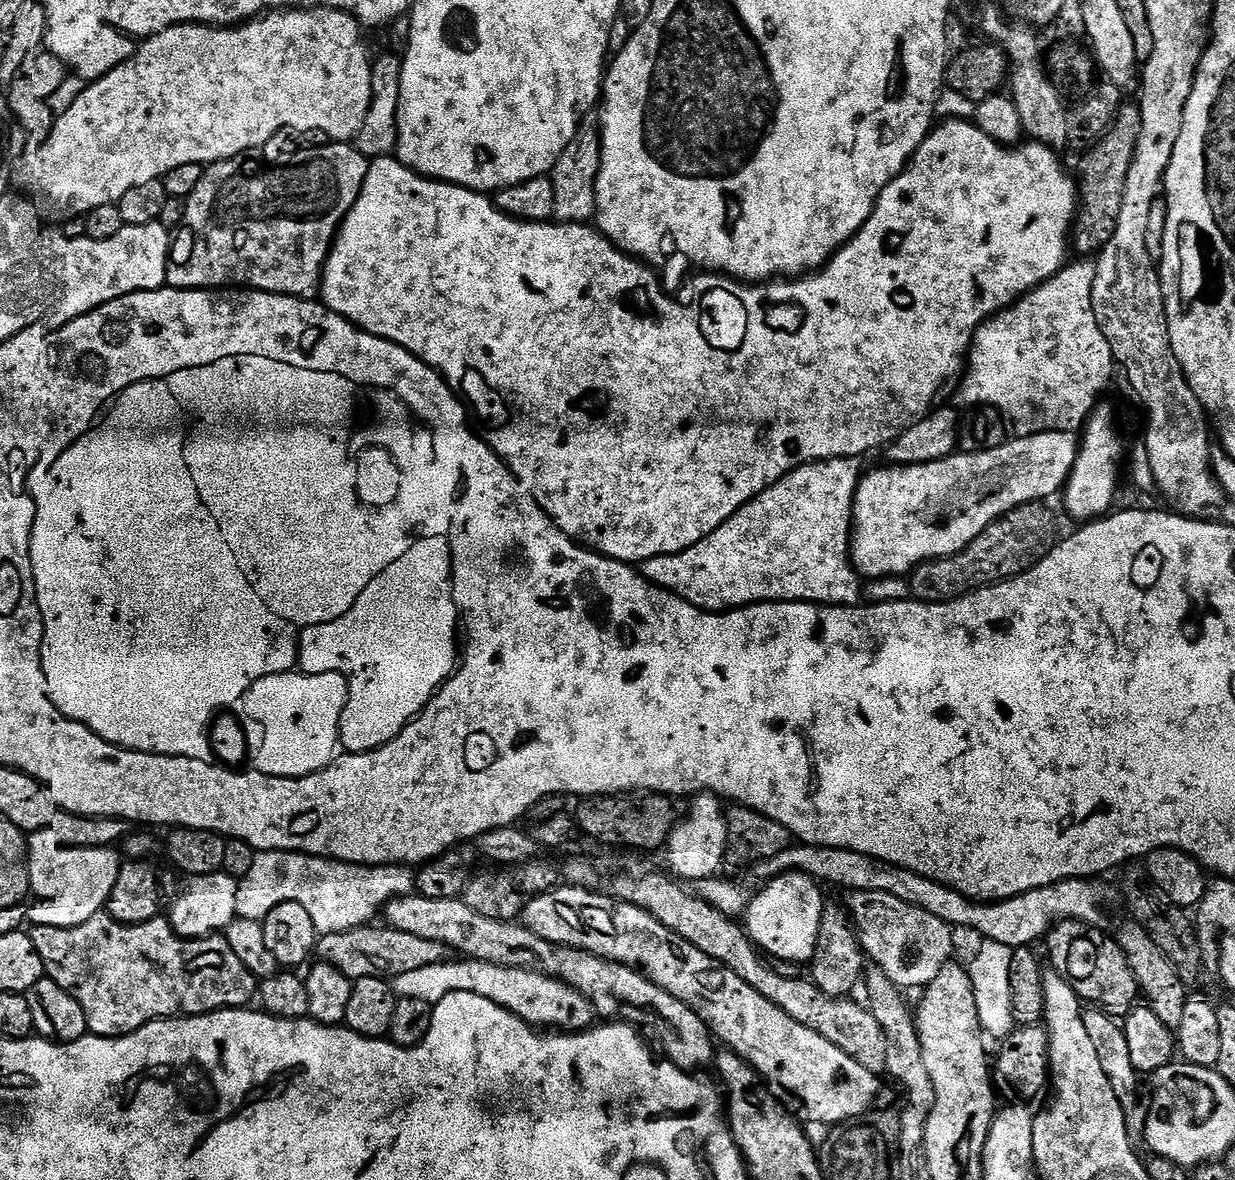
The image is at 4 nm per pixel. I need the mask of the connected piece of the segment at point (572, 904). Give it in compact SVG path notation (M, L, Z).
M561 886L531 897L522 913L524 927L552 944L578 948L591 956L601 956L643 972L649 980L696 1009L716 1036L764 1052L764 1060L772 1060L788 1080L796 1080L800 1088L808 1088L828 1116L836 1116L836 1080L885 1083L886 1072L879 1063L876 1065L867 1055L849 1051L838 1038L824 1037L792 1020L786 1010L750 986L733 965L700 949L646 909L592 890L588 886Z

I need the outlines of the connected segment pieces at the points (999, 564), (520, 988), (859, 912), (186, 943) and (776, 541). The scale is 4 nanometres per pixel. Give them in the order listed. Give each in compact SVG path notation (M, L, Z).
M1047 503L1017 504L1012 511L1005 512L1000 519L995 520L990 526L986 526L986 530L982 530L982 534L978 534L978 538L974 538L974 542L967 544L961 552L955 552L953 556L926 560L923 564L916 565L910 576L913 593L920 598L955 598L993 582L1011 578L1031 568L1045 552L1049 551L1050 545L1057 539L1056 516L1044 504Z
M467 958L454 960L434 966L422 966L422 970L402 974L398 977L399 995L422 998L436 1005L451 992L473 992L495 1000L503 1008L510 1009L515 1016L521 1016L524 1023L540 1030L583 1032L584 1029L593 1027L597 1019L598 1013L592 1001L566 980L530 968L503 968L497 964L484 964L481 960Z
M861 887L851 893L846 907L856 925L867 955L877 960L879 967L903 989L923 989L938 974L938 970L953 959L953 925L912 903L911 899L885 892L883 888Z
M107 911L78 926L35 925L30 935L34 950L42 958L44 975L58 982L82 1010L86 1010L88 1030L94 1036L129 1036L155 1020L205 1016L222 1008L242 1008L251 1005L258 992L258 977L242 966L238 954L230 950L223 935L184 939L172 928L168 918L148 920L145 924L119 924Z
M833 456L831 460L818 460L811 464L801 464L794 471L786 473L777 484L759 492L749 504L743 504L718 530L714 530L706 538L696 544L688 545L686 550L669 556L659 556L644 561L644 577L658 588L665 588L667 592L674 592L686 602L704 609L706 612L727 612L734 608L743 608L745 604L759 604L761 602L775 602L778 600L806 600L821 604L842 604L852 606L861 599L862 580L852 566L850 555L850 541L852 539L852 503L856 497L856 486L862 475L861 461L854 456Z

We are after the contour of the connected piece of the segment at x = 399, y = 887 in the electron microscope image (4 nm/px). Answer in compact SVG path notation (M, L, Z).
M257 852L254 867L250 870L250 874L246 874L246 878L238 881L237 886L237 912L239 918L250 918L251 920L259 920L263 922L270 914L270 910L274 910L274 906L278 906L282 900L293 900L302 906L306 906L306 910L310 910L310 918L314 918L314 926L317 933L334 934L342 930L354 930L355 928L363 928L371 925L375 916L379 917L387 908L389 900L396 900L400 896L411 896L414 892L414 872L408 866L349 866L339 862L326 862L322 856L306 856L302 852Z

